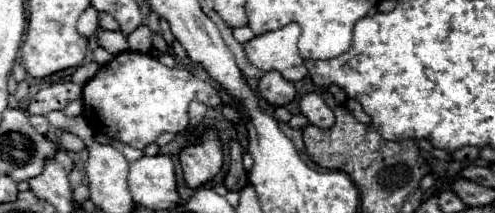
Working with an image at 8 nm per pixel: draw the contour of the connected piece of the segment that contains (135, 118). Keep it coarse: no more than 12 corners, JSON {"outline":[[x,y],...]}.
{"outline":[[127,50],[83,88],[95,134],[145,148],[185,130],[191,100],[185,68]]}

